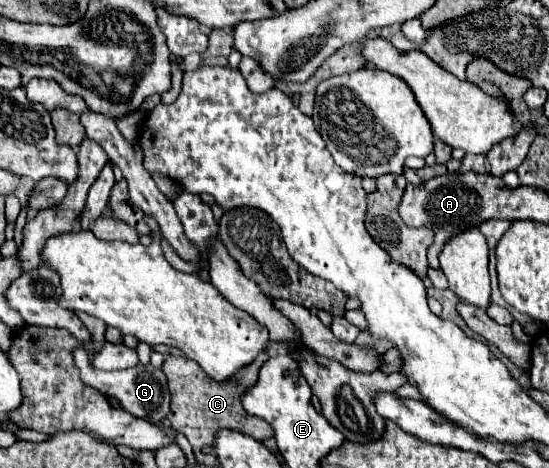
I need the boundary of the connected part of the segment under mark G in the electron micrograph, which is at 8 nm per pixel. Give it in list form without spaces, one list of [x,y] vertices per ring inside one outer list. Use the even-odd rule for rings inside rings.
[[[76,347],[72,351],[74,357],[74,365],[80,371],[80,379],[82,383],[100,391],[106,397],[116,397],[120,407],[130,413],[132,417],[138,419],[146,419],[152,423],[162,423],[166,419],[166,415],[170,413],[170,391],[168,391],[168,379],[160,369],[154,369],[152,365],[144,367],[144,365],[136,365],[132,369],[124,369],[124,371],[98,371],[96,367],[92,367],[88,362],[88,352],[83,347]]]

